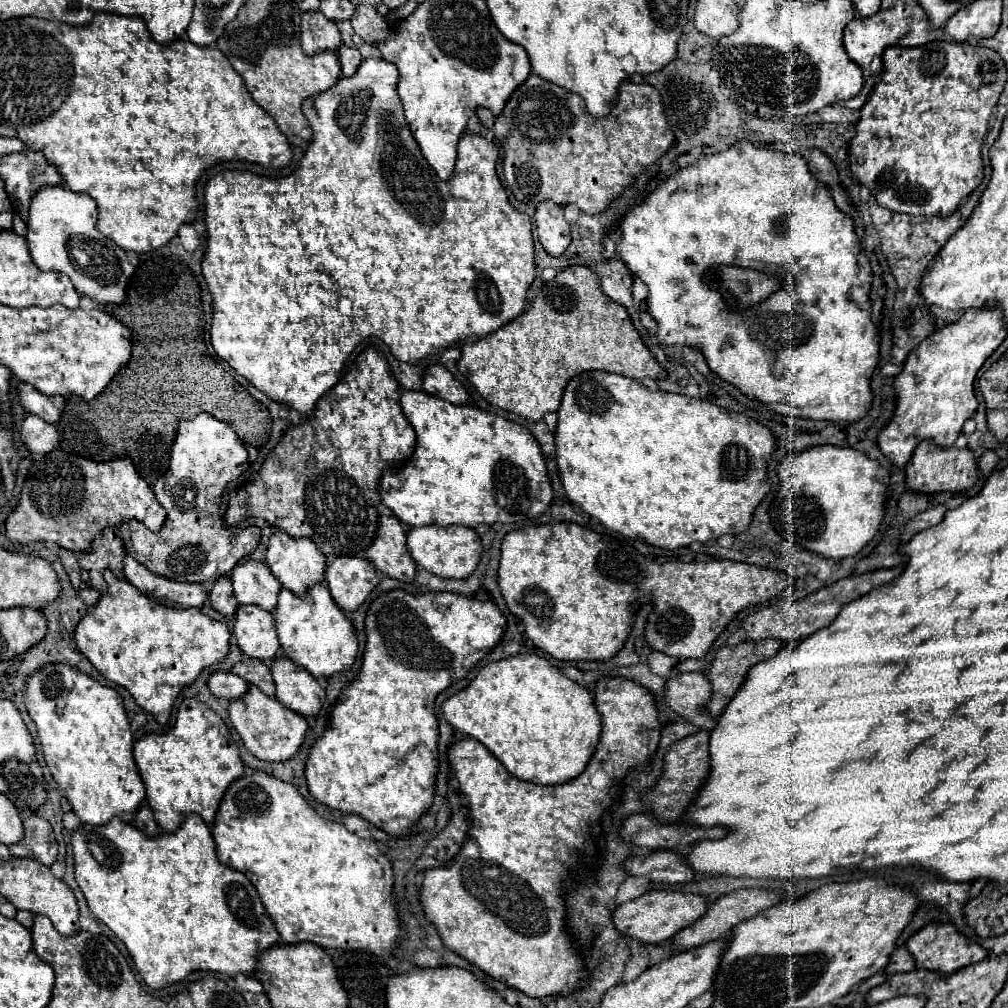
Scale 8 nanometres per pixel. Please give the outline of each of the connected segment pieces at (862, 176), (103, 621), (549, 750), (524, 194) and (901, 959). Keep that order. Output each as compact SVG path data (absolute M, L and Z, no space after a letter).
M934 39L920 47L888 47L882 55L884 69L870 99L860 109L856 137L850 141L850 171L870 189L878 205L908 215L950 215L962 197L982 181L980 145L988 131L992 107L1006 83L1006 67L996 51Z
M110 569L104 571L104 581L108 585L108 591L102 593L94 609L88 615L84 615L78 621L78 627L74 629L76 647L106 679L126 687L144 711L152 713L160 725L166 725L172 711L172 703L176 695L182 691L182 687L194 683L194 679L200 675L204 667L210 667L226 659L230 631L224 623L210 619L196 607L174 609L162 607L162 603L154 603L154 599L142 595L142 591L138 591L130 581L126 581L124 577L116 577Z
M538 655L488 663L470 687L442 703L442 715L454 729L480 741L510 775L540 785L566 783L580 775L602 729L592 693Z
M534 73L514 89L500 115L492 115L486 107L478 107L476 115L484 127L492 129L504 149L504 177L518 201L540 203L550 199L558 205L574 203L584 213L604 211L608 203L618 197L622 189L628 187L638 173L652 165L674 141L662 111L660 93L652 85L632 81L624 81L618 87L618 97L606 117L592 117L578 95L562 91L562 87Z
M898 947L892 955L890 955L890 963L884 967L884 973L888 977L902 973L902 971L912 971L914 969L914 959L912 955L906 951L906 947Z

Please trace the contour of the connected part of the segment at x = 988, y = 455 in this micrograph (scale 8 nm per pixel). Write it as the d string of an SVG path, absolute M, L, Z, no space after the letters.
M987 450L978 459L978 468L983 477L988 477L990 473L995 469L999 462L999 458L993 450Z

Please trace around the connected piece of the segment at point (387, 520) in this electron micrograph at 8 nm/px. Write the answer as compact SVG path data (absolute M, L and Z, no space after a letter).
M392 515L378 517L378 531L374 543L364 551L366 559L374 567L394 579L412 581L416 575L416 563L406 551L406 531L402 523Z

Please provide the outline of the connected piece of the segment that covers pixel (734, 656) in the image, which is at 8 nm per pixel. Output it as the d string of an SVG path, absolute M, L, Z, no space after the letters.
M768 639L768 641L746 641L746 643L738 643L734 647L722 647L720 651L716 651L716 655L714 655L714 659L712 659L710 667L708 667L708 675L706 675L706 679L712 685L712 699L706 701L708 713L716 719L722 713L722 709L726 707L726 703L734 697L734 693L738 691L738 687L742 685L748 669L754 663L758 663L758 661L770 659L780 647L784 647L784 643Z

